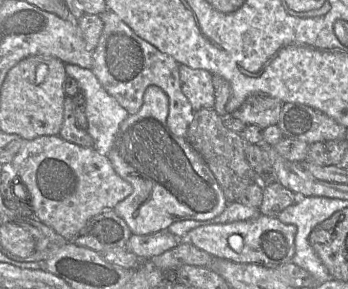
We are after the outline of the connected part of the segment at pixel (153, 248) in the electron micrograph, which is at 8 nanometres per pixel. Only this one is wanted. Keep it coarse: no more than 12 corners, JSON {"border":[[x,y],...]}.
{"border":[[166,229],[132,234],[125,248],[150,260],[178,246]]}

